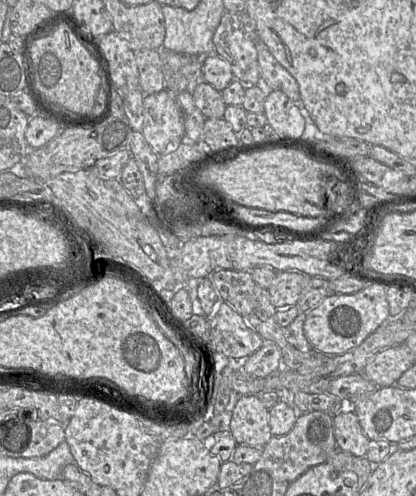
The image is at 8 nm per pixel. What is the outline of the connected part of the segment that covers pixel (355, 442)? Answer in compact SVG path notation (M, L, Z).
M339 412L333 418L334 436L340 450L364 457L369 438L365 435L355 412Z

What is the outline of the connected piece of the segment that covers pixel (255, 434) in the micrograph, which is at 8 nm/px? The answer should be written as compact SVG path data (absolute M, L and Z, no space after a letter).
M259 395L241 396L232 412L229 431L238 445L263 448L273 436L269 410Z

